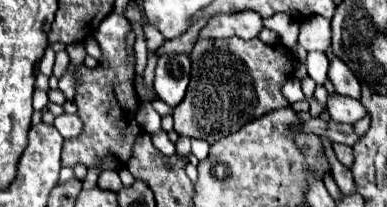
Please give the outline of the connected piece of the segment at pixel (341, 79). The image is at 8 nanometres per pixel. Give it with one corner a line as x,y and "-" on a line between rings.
334,56
332,62
330,62
328,78
334,84
338,94
350,96
350,98
360,98
360,82
358,82
358,78
348,68
348,64
344,64
338,56

